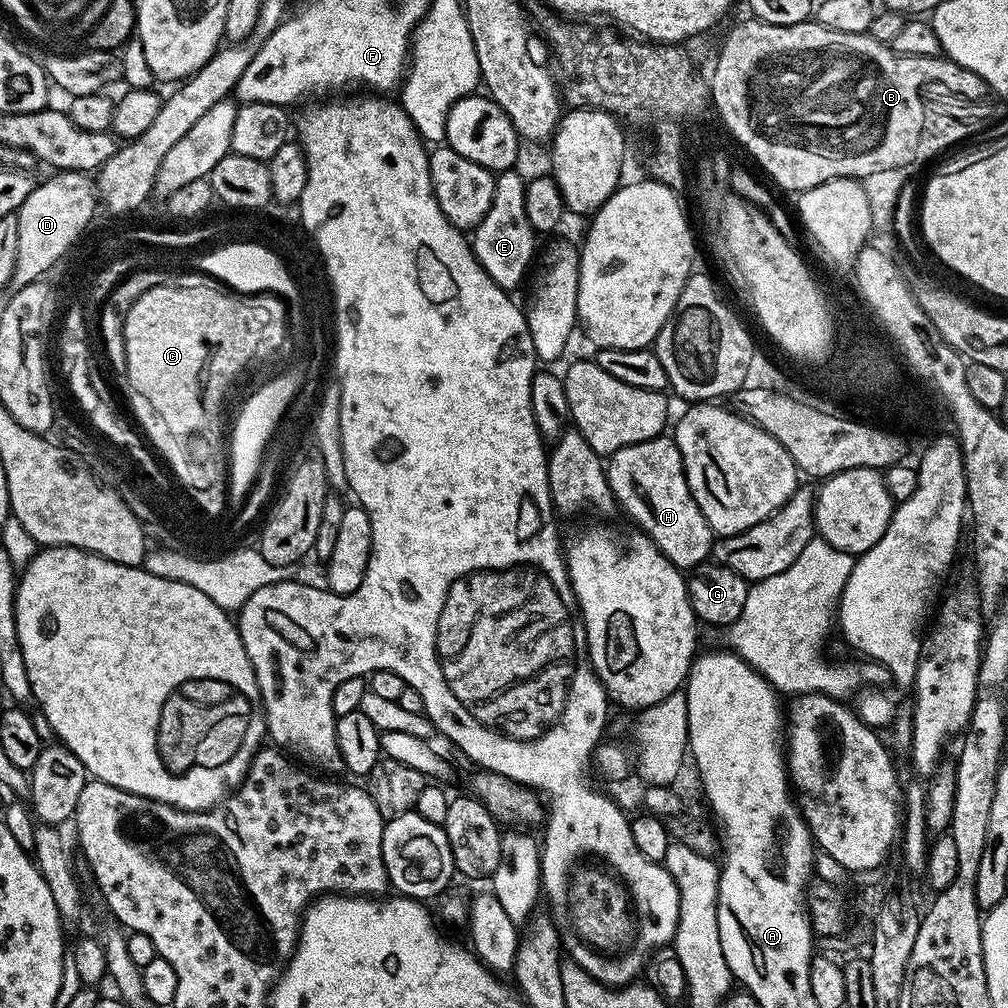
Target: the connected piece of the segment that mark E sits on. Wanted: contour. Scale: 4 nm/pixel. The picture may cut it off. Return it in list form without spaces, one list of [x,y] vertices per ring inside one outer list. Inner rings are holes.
[[[509,170],[496,176],[494,186],[494,202],[490,202],[490,210],[486,210],[486,218],[476,225],[470,236],[472,252],[477,262],[490,274],[490,278],[499,288],[513,290],[524,280],[532,259],[537,259],[536,240],[538,233],[530,226],[524,217],[524,186],[525,177],[519,176],[519,171]]]

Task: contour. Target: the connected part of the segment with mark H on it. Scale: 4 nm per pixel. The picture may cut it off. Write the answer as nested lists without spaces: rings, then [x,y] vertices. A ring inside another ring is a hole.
[[[671,435],[656,436],[652,440],[638,442],[634,446],[626,446],[618,450],[613,456],[607,457],[606,471],[613,501],[624,507],[625,514],[640,527],[637,529],[656,543],[658,550],[666,558],[670,558],[675,568],[691,570],[711,557],[714,533],[706,522],[698,502],[694,502],[684,473],[682,454]]]

